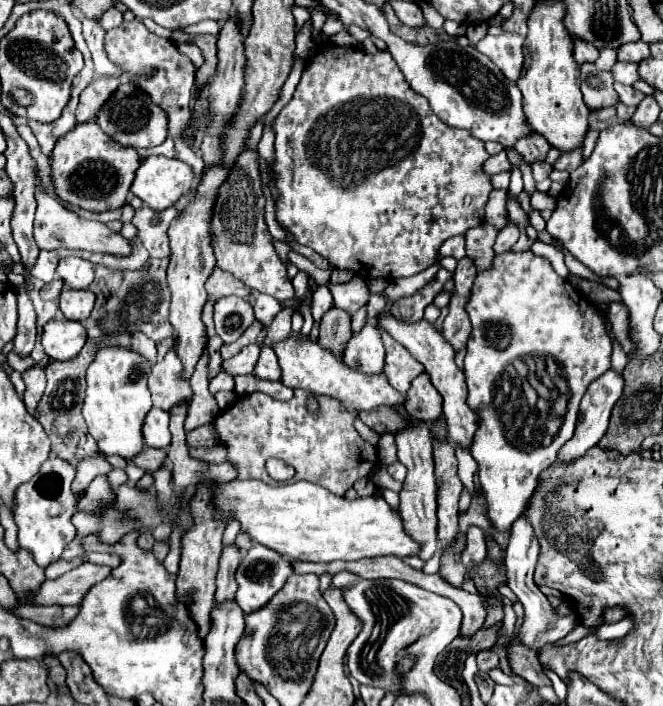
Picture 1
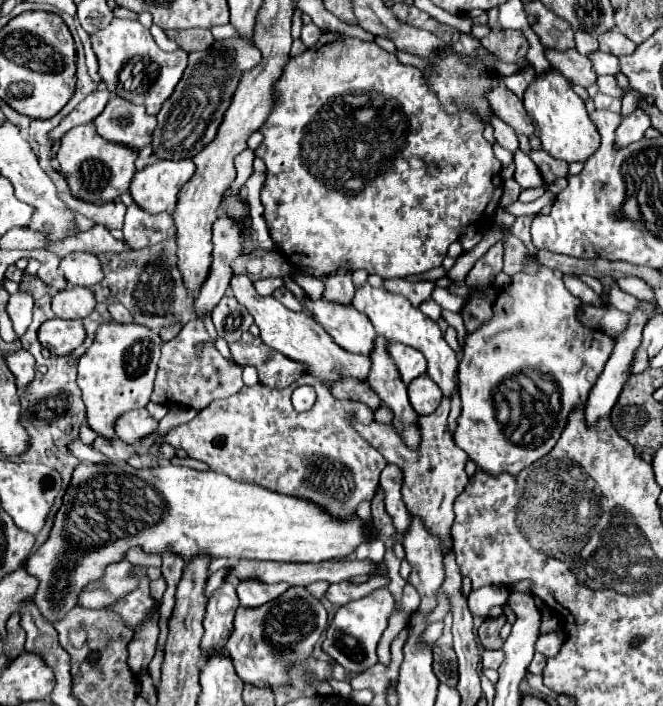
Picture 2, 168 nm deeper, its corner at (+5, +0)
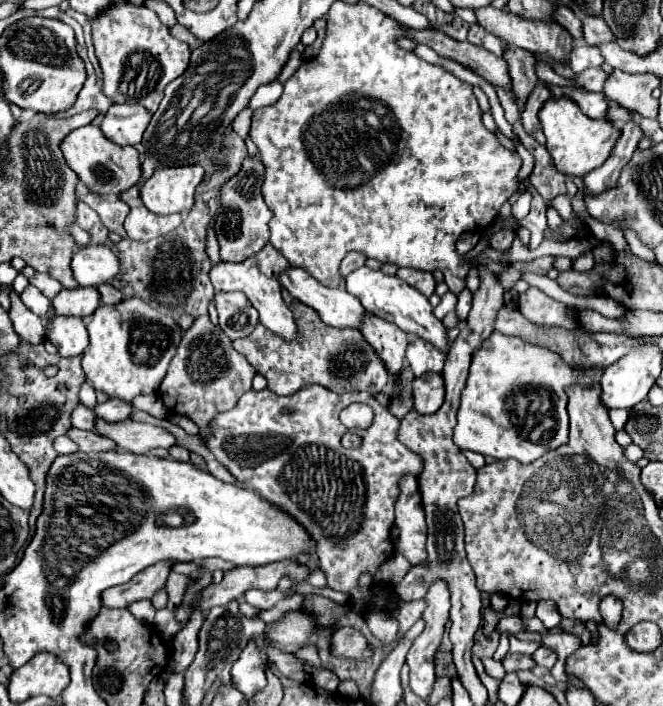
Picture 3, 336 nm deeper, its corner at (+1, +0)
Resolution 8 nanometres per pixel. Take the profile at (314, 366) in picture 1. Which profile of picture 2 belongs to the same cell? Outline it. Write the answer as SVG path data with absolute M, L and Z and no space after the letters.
M233 275L229 283L229 295L233 295L241 305L247 307L247 311L253 315L257 327L261 329L261 339L265 345L281 351L293 361L307 363L309 375L319 377L323 383L331 385L339 375L355 375L357 379L367 379L371 361L365 355L355 355L339 345L335 345L329 337L329 333L317 325L317 321L309 313L293 313L283 303L279 303L275 297L263 297L255 291L253 281L247 275Z

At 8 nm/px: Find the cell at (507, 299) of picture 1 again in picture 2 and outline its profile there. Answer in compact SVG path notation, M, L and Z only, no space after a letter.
M541 265L537 275L517 273L511 281L513 283L509 287L501 289L499 299L493 305L493 319L467 335L457 377L463 409L457 419L453 439L469 459L479 465L479 469L491 475L505 471L517 475L523 467L547 455L555 447L565 429L567 415L575 405L587 401L589 391L599 379L615 347L615 341L603 331L583 327L577 321L575 315L581 301L565 289L563 281L551 273L551 269L543 269Z

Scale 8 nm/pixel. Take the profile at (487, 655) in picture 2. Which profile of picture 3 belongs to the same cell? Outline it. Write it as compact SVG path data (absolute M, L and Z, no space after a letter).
M507 653L505 659L501 661L505 671L521 671L521 669L531 669L535 667L535 661L527 655L519 655L519 653Z

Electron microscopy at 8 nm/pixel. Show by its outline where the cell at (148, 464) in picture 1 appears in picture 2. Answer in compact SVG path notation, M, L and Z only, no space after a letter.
M97 435L97 439L93 441L93 449L101 451L105 457L109 457L109 461L127 461L135 453L133 445L127 445L125 441L119 441L117 437L107 439L101 435Z

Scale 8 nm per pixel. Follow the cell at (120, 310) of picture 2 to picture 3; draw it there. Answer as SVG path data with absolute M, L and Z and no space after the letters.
M109 283L101 285L101 287L99 287L99 293L101 293L101 301L103 301L105 305L113 305L113 303L123 301L121 291L117 291L117 289L115 289L113 285L109 285Z

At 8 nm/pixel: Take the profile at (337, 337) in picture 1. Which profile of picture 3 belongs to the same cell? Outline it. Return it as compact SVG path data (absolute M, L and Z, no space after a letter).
M351 251L351 253L347 253L347 255L345 255L345 259L341 261L341 267L339 267L341 283L345 281L345 277L347 277L349 273L353 273L355 269L359 269L363 263L365 263L365 257L363 257L363 253L357 253L357 251Z

